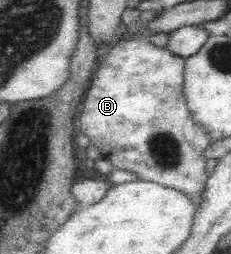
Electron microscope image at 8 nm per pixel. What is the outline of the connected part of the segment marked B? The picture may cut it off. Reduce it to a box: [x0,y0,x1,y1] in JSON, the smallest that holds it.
[80,38,212,207]

